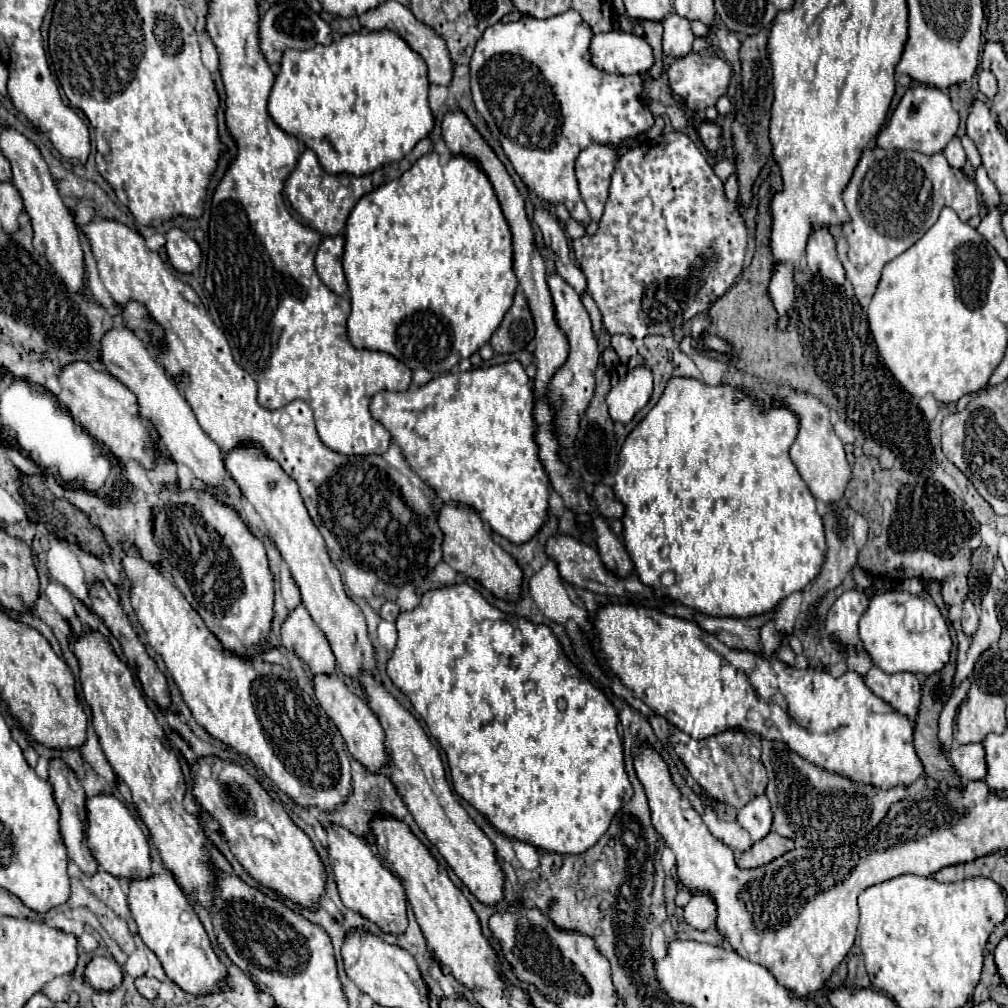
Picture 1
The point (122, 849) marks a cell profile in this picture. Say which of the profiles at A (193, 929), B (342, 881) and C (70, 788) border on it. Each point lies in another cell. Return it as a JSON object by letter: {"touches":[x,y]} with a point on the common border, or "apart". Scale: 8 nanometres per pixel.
{"A":{"touches":[139,878]},"B":"apart","C":{"touches":[85,834]}}

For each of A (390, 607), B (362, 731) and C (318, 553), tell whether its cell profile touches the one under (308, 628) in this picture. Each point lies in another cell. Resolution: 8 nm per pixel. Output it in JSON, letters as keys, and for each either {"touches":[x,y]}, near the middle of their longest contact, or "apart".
{"A":"apart","B":{"touches":[323,672]},"C":{"touches":[320,629]}}

